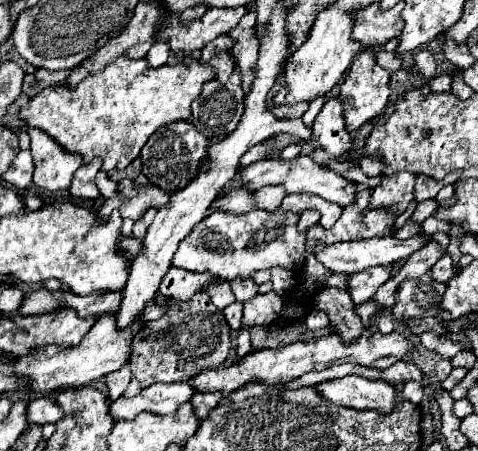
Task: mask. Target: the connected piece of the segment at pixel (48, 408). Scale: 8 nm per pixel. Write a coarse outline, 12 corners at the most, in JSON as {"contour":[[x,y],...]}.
{"contour":[[51,398],[27,404],[27,422],[55,424],[63,412]]}

